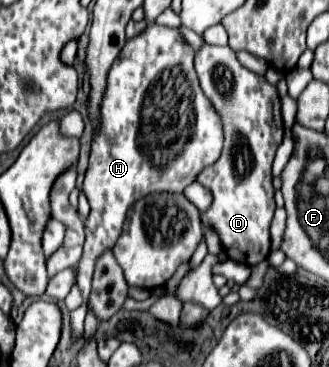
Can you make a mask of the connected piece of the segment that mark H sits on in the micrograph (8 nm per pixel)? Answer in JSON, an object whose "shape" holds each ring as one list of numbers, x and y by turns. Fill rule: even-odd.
{"shape":[[154,23,134,39,126,41,120,57,116,57,108,73,108,89,104,91,104,101,100,103,100,133,92,139,90,165,82,189,92,207,86,219,86,243,78,263,78,287,84,301,90,293,96,261,104,249,112,249,118,241,128,209,150,193,182,193,196,181,202,169,220,159,222,145,224,131,220,115,212,109,212,101,208,101,200,89,194,71,194,49,184,41,180,31]]}

